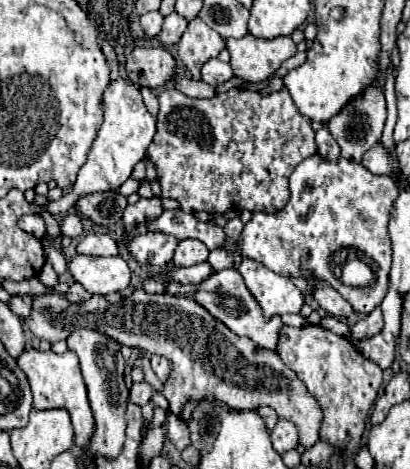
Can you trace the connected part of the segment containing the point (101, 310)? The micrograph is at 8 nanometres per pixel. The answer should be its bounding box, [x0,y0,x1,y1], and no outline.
[27,290,323,448]

